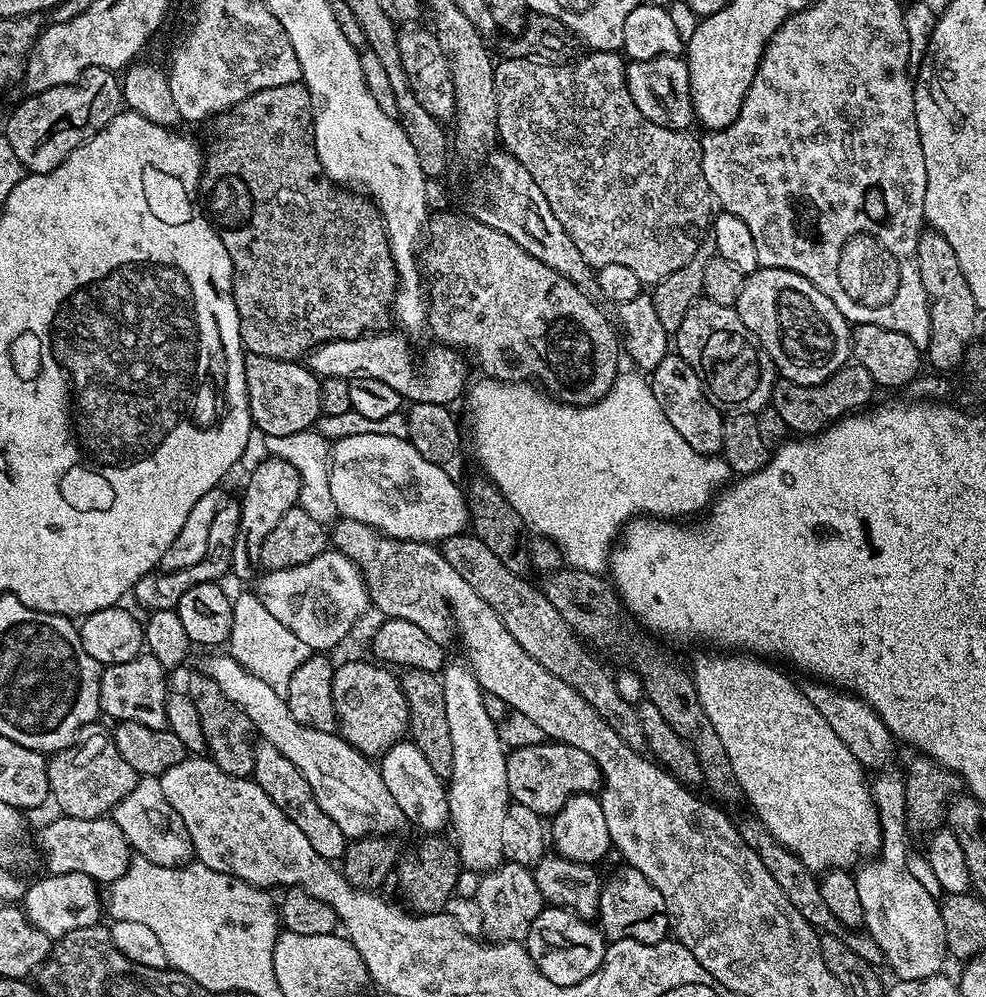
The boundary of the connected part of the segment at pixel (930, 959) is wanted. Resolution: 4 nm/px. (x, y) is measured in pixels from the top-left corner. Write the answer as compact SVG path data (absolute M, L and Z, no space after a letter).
M880 774L877 780L871 781L872 785L872 801L876 804L876 809L880 815L880 850L875 858L869 859L867 862L861 863L859 867L855 869L854 875L856 878L856 885L858 886L858 898L862 898L862 910L864 911L864 923L863 927L867 932L872 935L874 942L878 942L880 947L880 955L886 961L890 967L896 971L894 974L896 980L925 980L931 976L941 975L945 971L944 959L949 959L950 953L948 951L948 943L946 942L946 926L942 922L942 914L940 913L940 904L938 900L928 893L928 888L919 880L918 877L912 873L912 868L908 865L908 839L910 839L910 833L908 830L908 817L906 816L906 802L904 801L904 782L899 775L897 776L884 776L888 774Z

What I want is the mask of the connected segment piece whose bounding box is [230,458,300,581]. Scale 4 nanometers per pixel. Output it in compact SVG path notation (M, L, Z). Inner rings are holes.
M264 458L264 461L248 476L248 485L244 488L244 500L239 501L240 525L238 538L234 540L232 551L231 575L240 580L257 579L261 571L262 542L266 542L266 534L282 522L282 514L286 510L297 507L300 498L300 475L290 462L282 462L275 458Z

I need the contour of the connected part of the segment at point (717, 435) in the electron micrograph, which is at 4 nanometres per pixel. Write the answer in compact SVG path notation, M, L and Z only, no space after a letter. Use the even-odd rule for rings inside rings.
M669 354L650 374L650 383L654 398L658 398L666 418L670 418L670 426L674 426L696 452L703 456L723 453L725 413L710 399L701 376L682 357Z

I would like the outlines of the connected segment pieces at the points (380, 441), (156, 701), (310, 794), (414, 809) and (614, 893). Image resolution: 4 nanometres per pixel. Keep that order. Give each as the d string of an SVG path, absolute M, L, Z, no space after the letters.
M356 434L354 438L344 438L337 440L330 448L330 469L328 472L328 492L330 495L330 504L333 509L340 511L339 515L345 520L353 520L354 522L362 522L370 525L371 528L378 532L383 532L386 536L392 536L395 540L413 540L414 542L422 542L423 544L436 544L448 540L451 536L459 536L469 527L470 513L468 511L468 501L466 492L463 487L454 478L450 478L450 474L446 474L438 466L434 466L434 462L426 462L426 458L422 458L422 454L418 454L418 450L414 450L411 440L403 440L402 438L394 438L390 434Z
M141 654L130 662L105 667L100 674L100 710L106 717L113 716L113 721L142 722L150 730L162 730L168 727L166 722L166 702L170 685L169 673L149 654Z
M257 743L255 750L251 779L262 786L262 790L270 794L274 806L278 806L278 810L282 810L282 814L286 814L286 818L290 818L290 822L294 822L294 826L298 826L298 830L306 834L306 842L314 846L317 854L333 862L343 861L346 837L342 830L338 830L334 818L330 818L330 814L326 814L326 810L318 806L314 790L310 790L310 782L302 778L298 766L294 766L294 762L290 762L290 758L286 758L286 754L282 754L282 750L278 750L278 746L273 744Z
M405 738L390 746L390 750L379 757L378 767L382 782L386 782L386 790L390 790L398 810L402 810L405 821L411 827L413 824L414 827L421 828L421 833L424 834L440 834L449 827L452 815L445 781L434 772L432 765L411 739Z
M620 866L609 880L607 877L603 881L600 889L598 927L608 942L633 940L657 944L667 940L670 936L670 921L666 910L666 898L658 894L658 890L650 882L650 878L646 878L646 874L627 866Z

